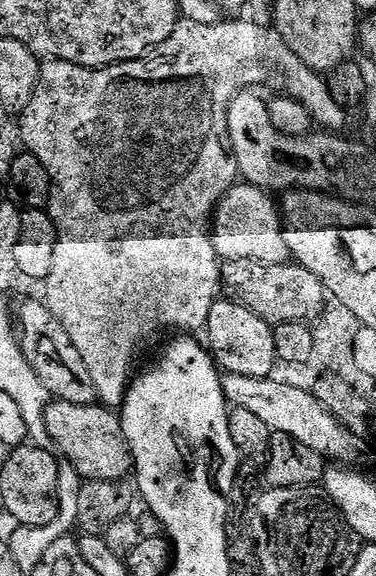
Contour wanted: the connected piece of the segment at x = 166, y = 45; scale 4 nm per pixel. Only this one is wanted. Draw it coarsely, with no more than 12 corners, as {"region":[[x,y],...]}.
{"region":[[244,17],[41,62],[46,304],[124,406],[143,343],[222,295],[230,101],[336,133],[327,78]]}

